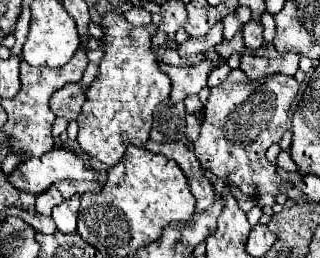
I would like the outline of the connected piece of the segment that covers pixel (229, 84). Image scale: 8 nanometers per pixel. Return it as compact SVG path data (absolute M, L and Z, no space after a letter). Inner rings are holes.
M230 72L230 76L216 88L210 88L210 98L204 106L204 122L200 128L200 136L194 142L194 154L200 162L202 170L210 170L214 176L218 178L228 178L236 184L236 188L244 194L248 194L250 198L258 198L266 192L278 196L280 186L284 188L292 188L290 184L284 184L278 174L276 174L276 166L270 164L266 160L266 150L280 142L282 134L288 130L288 110L290 104L294 100L298 92L298 82L290 76L282 76L282 74L274 74L274 76L266 76L262 80L248 80L248 76L244 72Z

